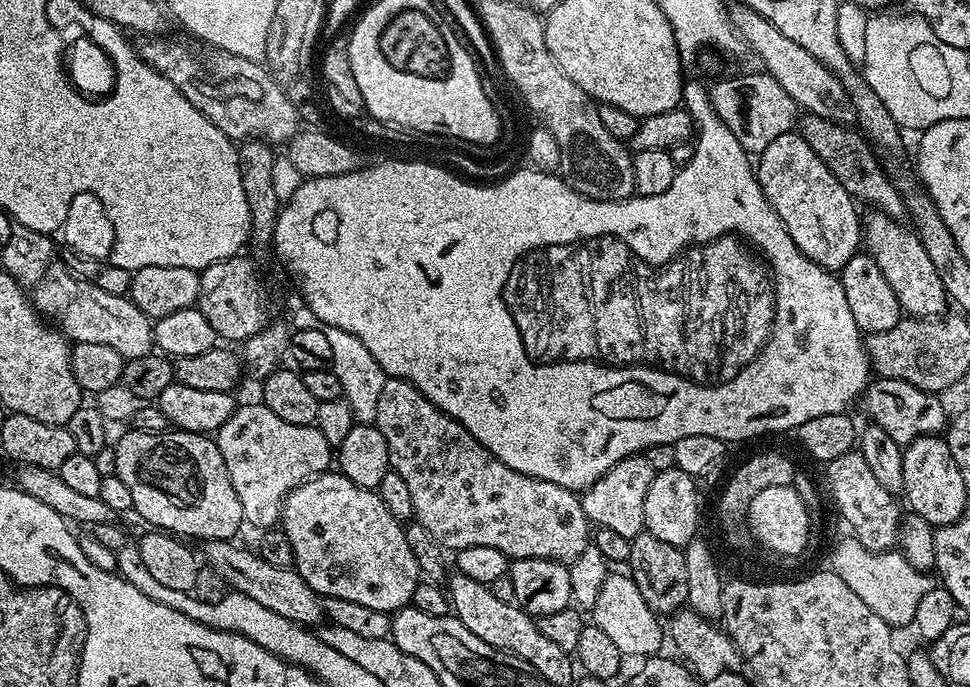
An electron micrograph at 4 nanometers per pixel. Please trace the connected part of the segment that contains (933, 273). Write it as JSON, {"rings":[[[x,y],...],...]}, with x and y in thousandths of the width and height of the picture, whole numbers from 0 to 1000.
{"rings":[[[900,307],[899,316],[889,326],[889,355],[894,371],[901,376],[905,393],[909,393],[913,410],[918,410],[918,422],[922,422],[922,434],[926,434],[929,456],[940,463],[968,463],[974,459],[979,438],[973,425],[971,405],[967,405],[967,393],[959,383],[955,371],[955,358],[944,345],[943,336],[936,338],[927,320],[910,314],[908,309]]]}

